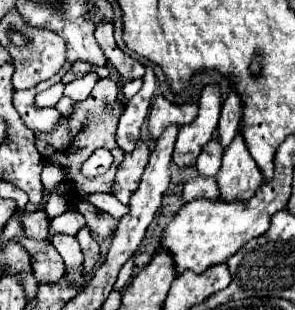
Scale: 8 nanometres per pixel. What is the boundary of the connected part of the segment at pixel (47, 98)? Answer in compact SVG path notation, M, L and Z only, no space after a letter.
M55 83L55 85L51 85L49 89L37 93L35 105L37 105L37 107L55 107L57 101L63 97L63 87L65 87L63 83Z

